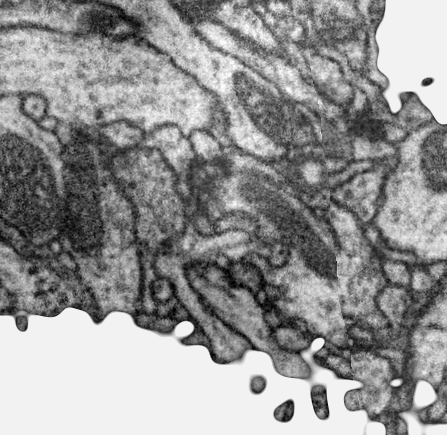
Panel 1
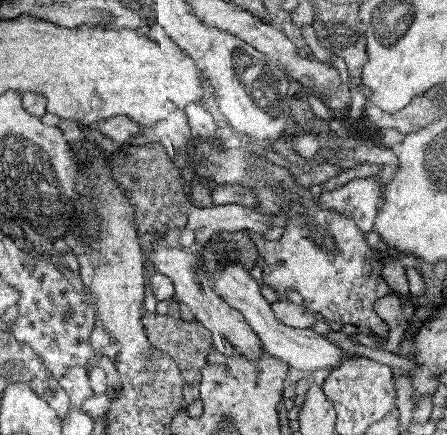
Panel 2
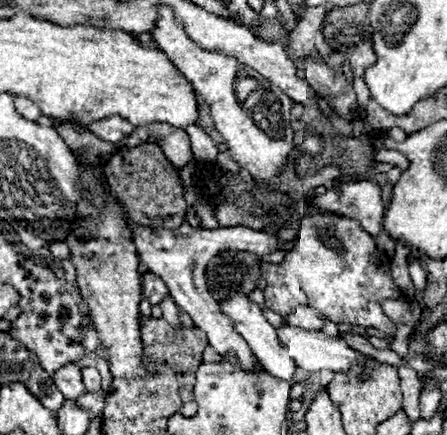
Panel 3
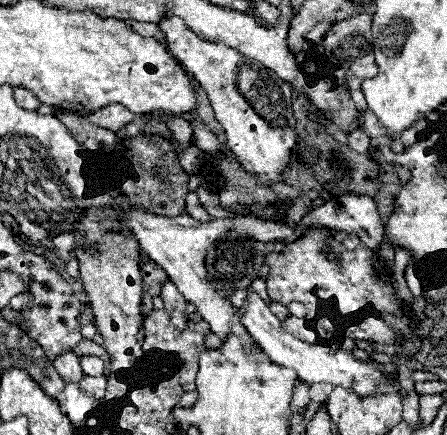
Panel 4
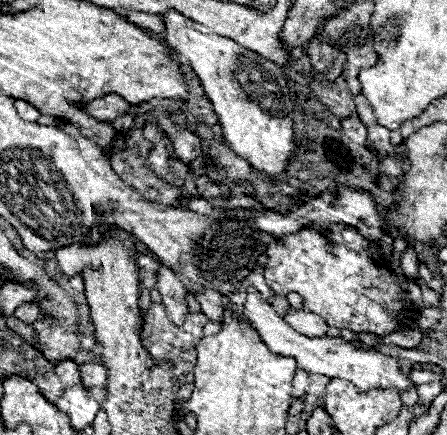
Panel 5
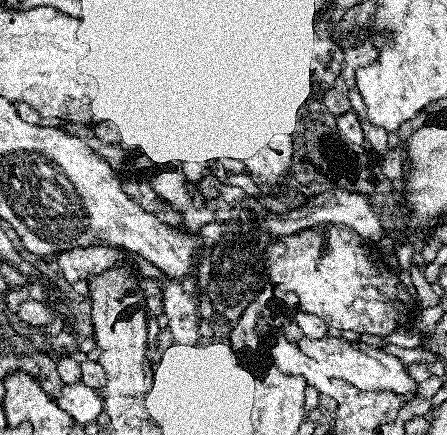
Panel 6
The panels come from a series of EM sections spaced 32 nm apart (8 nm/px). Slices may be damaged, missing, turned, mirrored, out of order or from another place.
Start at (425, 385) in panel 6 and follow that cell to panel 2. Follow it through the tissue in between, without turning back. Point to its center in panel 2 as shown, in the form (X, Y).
(422, 413)

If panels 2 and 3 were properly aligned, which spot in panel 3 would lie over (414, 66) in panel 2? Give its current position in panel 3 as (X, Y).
(419, 66)

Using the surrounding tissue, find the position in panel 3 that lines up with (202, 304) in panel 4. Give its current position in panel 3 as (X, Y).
(200, 315)

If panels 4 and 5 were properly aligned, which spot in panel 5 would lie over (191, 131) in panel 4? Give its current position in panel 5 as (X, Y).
(188, 121)

